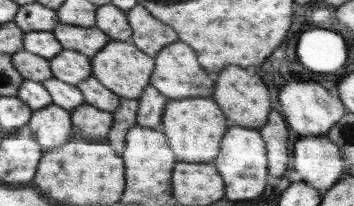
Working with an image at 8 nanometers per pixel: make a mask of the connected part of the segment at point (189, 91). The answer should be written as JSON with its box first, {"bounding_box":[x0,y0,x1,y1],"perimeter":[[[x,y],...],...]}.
{"bounding_box":[150,44,214,99],"perimeter":[[[170,44],[156,56],[150,85],[171,99],[188,99],[212,96],[214,78],[200,68],[194,50],[184,44]]]}

